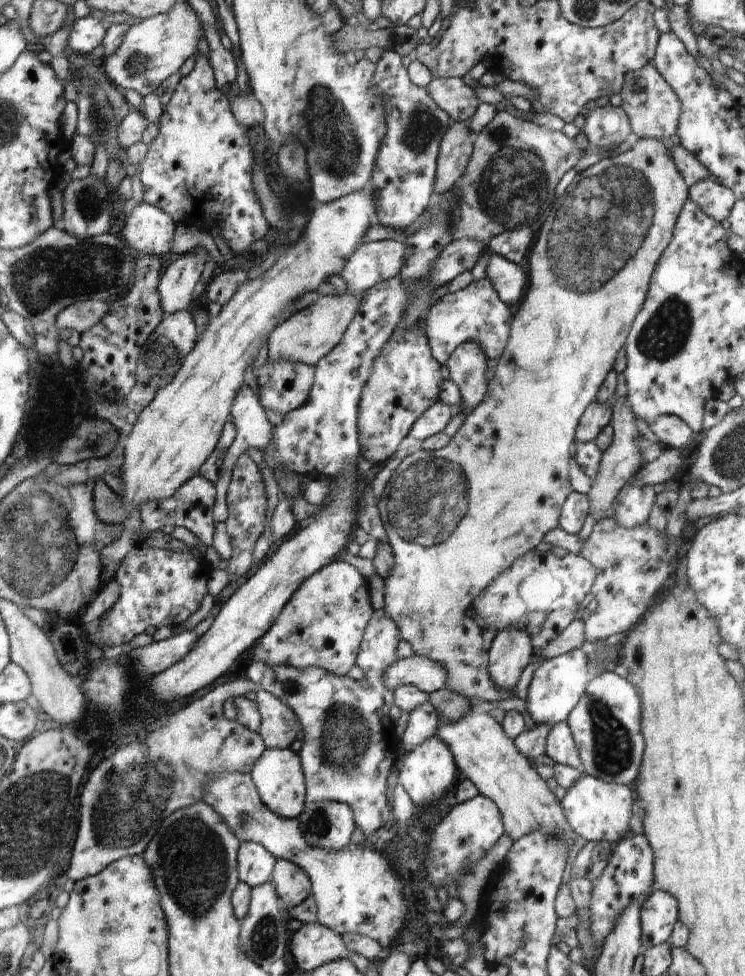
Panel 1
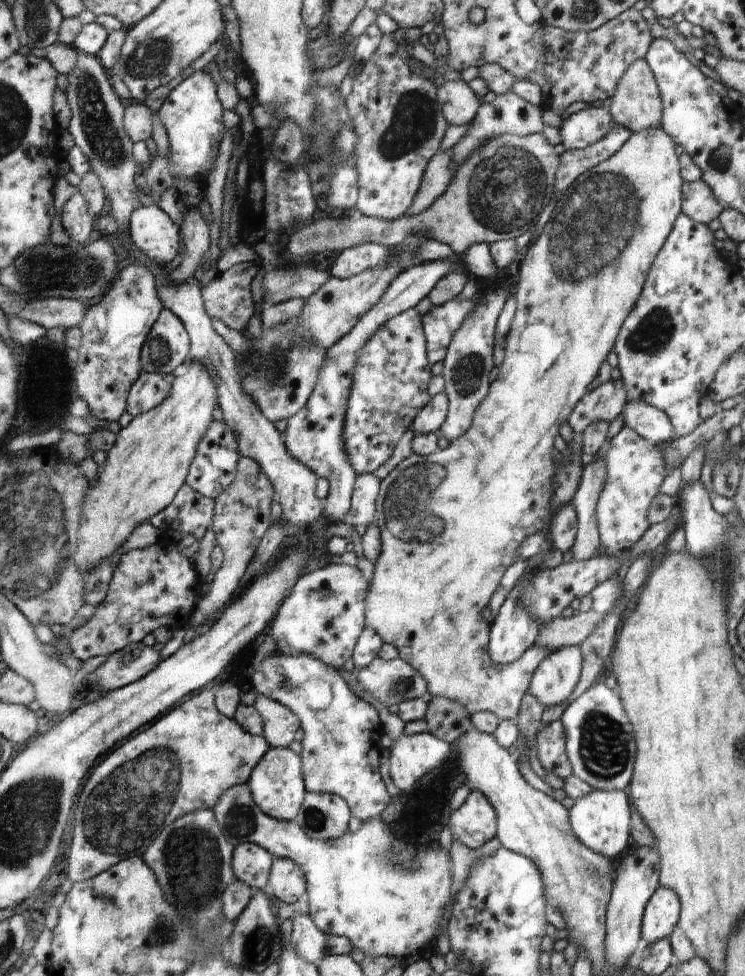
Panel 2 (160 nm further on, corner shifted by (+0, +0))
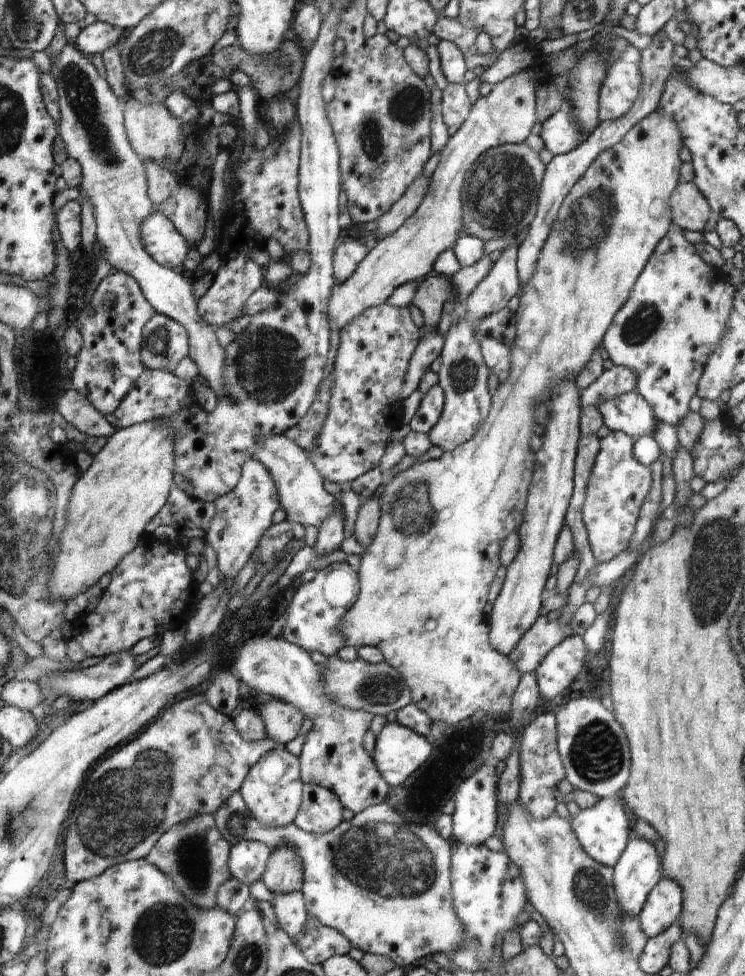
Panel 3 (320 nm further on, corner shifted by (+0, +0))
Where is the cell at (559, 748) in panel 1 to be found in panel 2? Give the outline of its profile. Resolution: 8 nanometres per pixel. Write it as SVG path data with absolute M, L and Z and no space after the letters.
M560 720L544 725L538 731L536 756L546 772L553 772L563 779L571 775L571 764L566 754L566 737Z

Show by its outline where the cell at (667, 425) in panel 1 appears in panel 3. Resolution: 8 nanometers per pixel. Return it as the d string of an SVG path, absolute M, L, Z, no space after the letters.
M636 390L602 399L597 409L602 415L604 426L608 426L611 431L625 432L633 439L644 434L653 436L655 433L658 420L650 405Z

